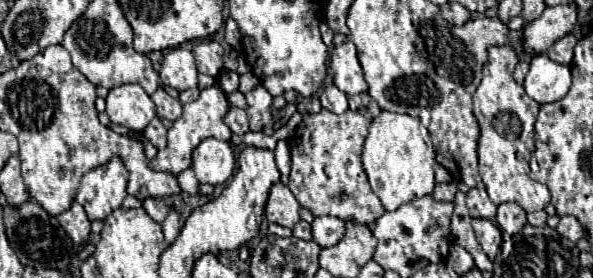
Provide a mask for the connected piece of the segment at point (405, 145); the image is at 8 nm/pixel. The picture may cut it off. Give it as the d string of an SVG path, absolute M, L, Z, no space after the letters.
M381 112L369 126L361 160L371 188L379 196L385 210L397 210L401 204L433 194L435 150L423 140L419 120L409 114Z

